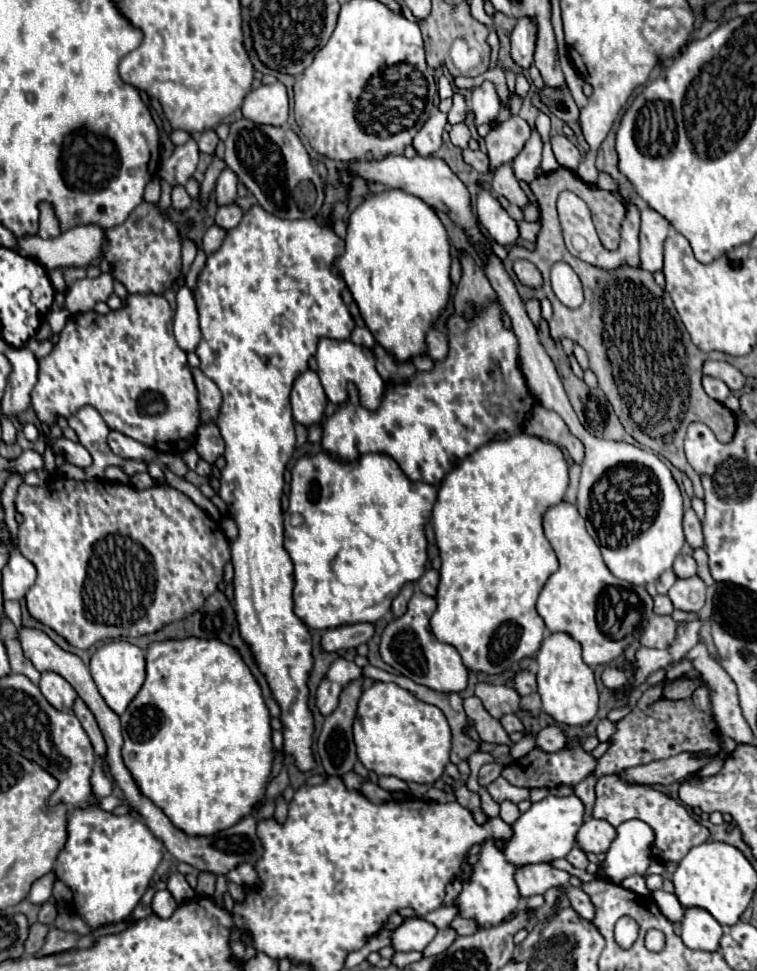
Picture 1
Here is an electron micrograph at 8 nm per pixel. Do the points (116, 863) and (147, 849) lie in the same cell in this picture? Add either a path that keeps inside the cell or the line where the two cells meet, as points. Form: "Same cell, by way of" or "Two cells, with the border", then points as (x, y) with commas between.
Same cell, by way of (140, 848)

